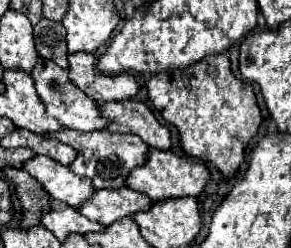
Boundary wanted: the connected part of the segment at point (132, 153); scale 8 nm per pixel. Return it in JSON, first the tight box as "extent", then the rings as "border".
{"extent":[46,128,148,188],"border":[[[60,128],[56,132],[48,132],[46,136],[60,140],[62,144],[72,146],[74,150],[94,150],[94,156],[90,160],[90,164],[84,164],[82,156],[78,156],[72,164],[70,170],[78,176],[86,176],[92,180],[94,188],[122,188],[124,186],[124,176],[134,168],[144,164],[146,160],[146,150],[148,146],[136,138],[134,134],[112,134],[108,130],[92,130],[92,132],[78,132],[78,130],[70,130],[70,128]]]}

